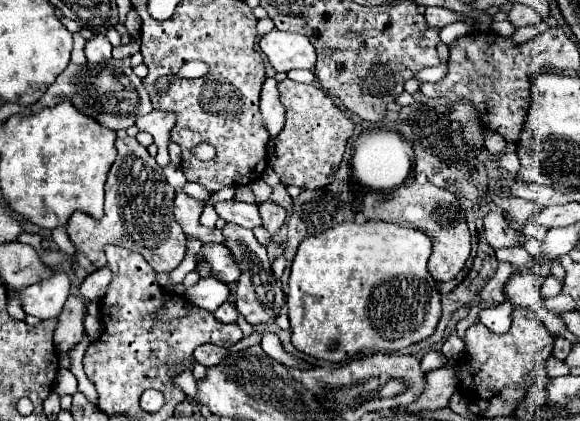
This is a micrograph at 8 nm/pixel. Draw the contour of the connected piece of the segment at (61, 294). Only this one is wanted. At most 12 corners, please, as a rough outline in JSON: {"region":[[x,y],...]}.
{"region":[[53,270],[17,290],[25,314],[57,318],[69,296],[69,276]]}

